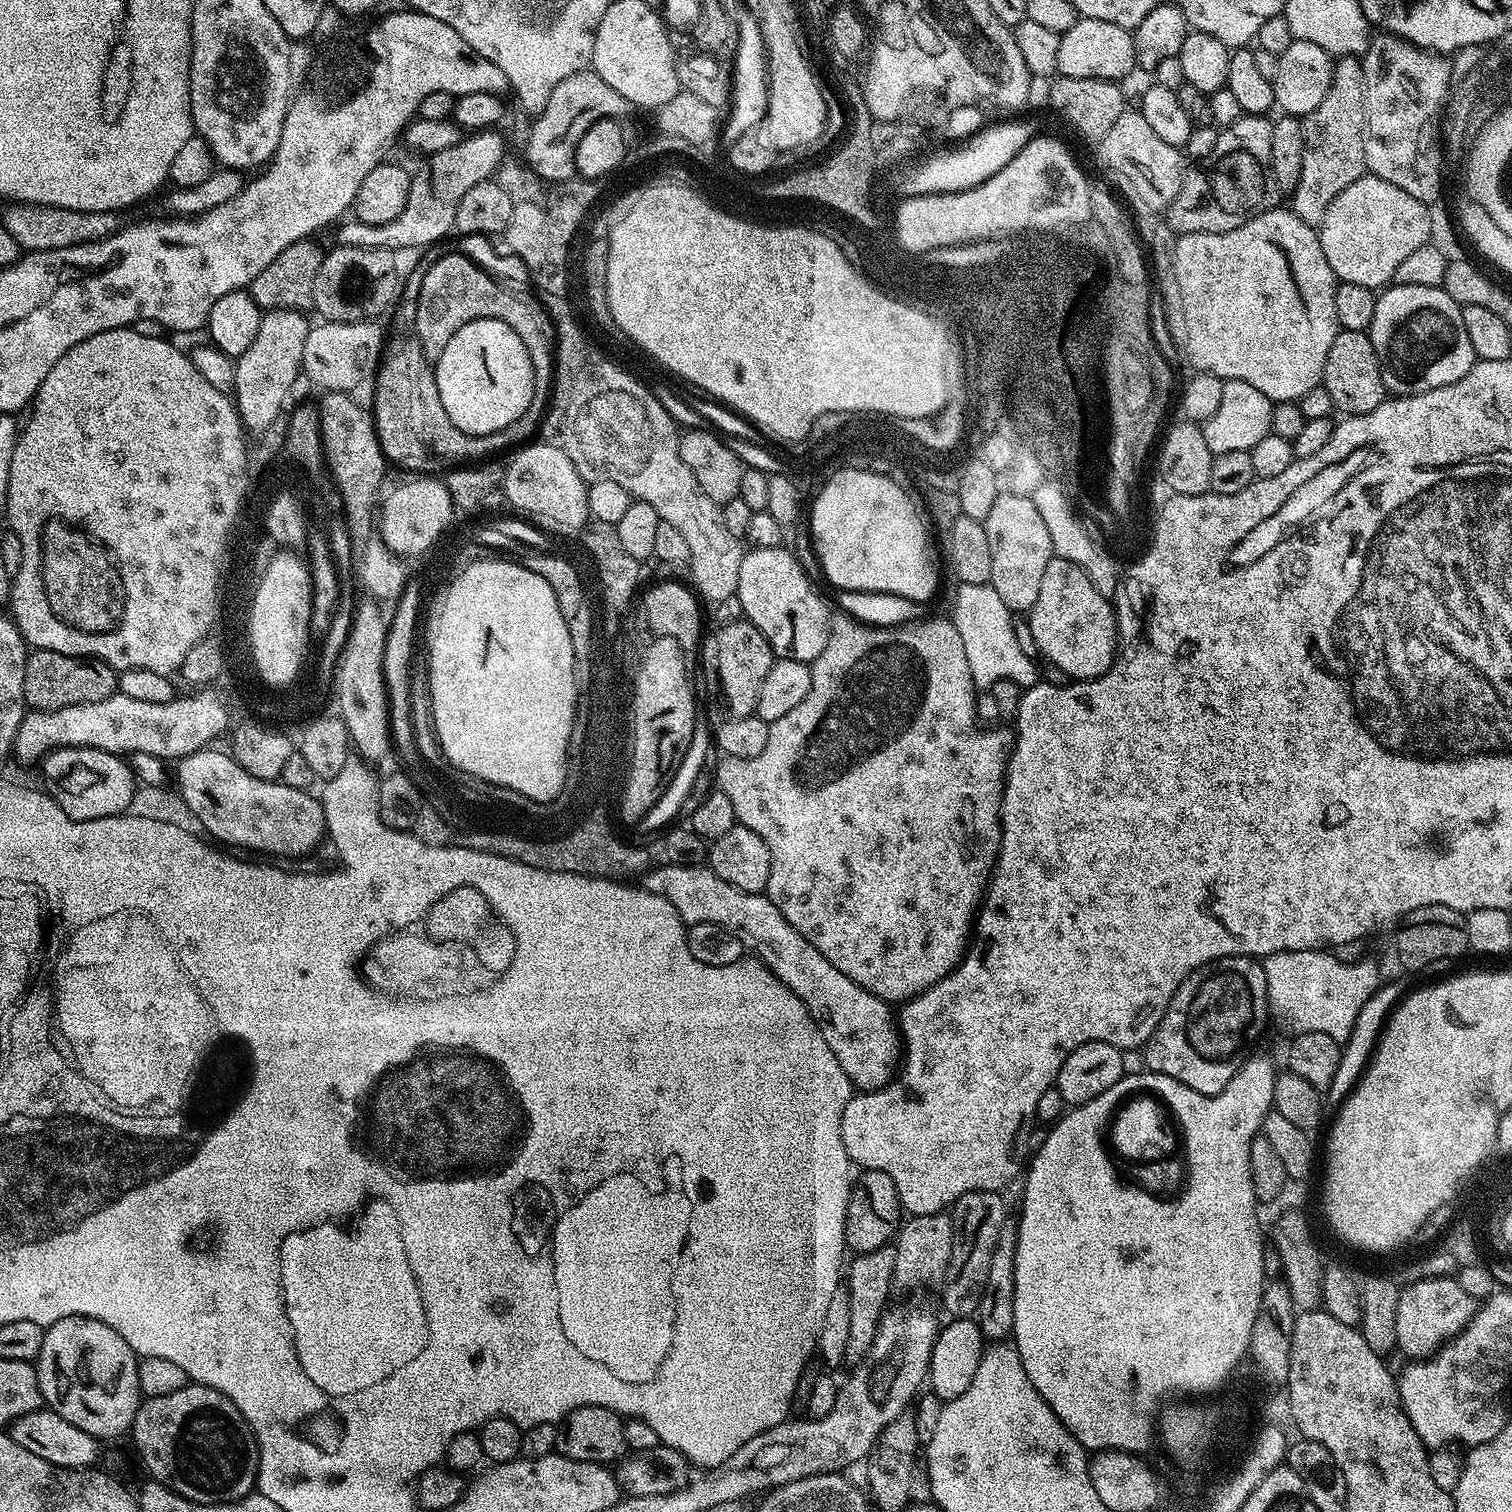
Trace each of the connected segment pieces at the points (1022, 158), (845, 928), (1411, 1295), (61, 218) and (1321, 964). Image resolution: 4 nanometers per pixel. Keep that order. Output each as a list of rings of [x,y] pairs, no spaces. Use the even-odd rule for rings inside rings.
[[[1043,134],[1029,141],[1002,170],[972,189],[956,193],[928,193],[925,196],[906,196],[899,201],[894,213],[895,243],[908,254],[923,254],[937,248],[990,240],[1001,234],[1028,231],[1032,226],[1058,226],[1060,220],[1082,218],[1086,196],[1083,193],[1085,169],[1076,165],[1074,157],[1060,140],[1051,140]]]
[[[833,615],[830,620],[826,646],[822,650],[822,654],[818,654],[818,658],[811,661],[811,666],[810,694],[806,694],[806,698],[794,710],[790,710],[790,714],[769,724],[766,746],[762,749],[762,754],[758,754],[758,758],[730,756],[721,759],[721,764],[716,768],[716,780],[720,783],[717,785],[719,791],[724,792],[733,803],[739,827],[754,830],[754,834],[758,834],[762,838],[762,842],[766,842],[766,850],[770,850],[770,878],[766,895],[774,902],[774,906],[778,906],[778,910],[782,910],[782,918],[786,918],[786,922],[790,922],[790,926],[794,926],[794,930],[798,930],[798,934],[802,934],[802,938],[806,938],[806,942],[810,942],[810,946],[814,946],[814,950],[818,950],[818,954],[822,954],[822,958],[826,958],[826,962],[830,962],[830,966],[838,966],[838,970],[842,970],[842,974],[846,974],[846,978],[858,982],[858,986],[862,986],[870,994],[889,1002],[912,1000],[919,992],[925,992],[927,988],[934,986],[942,978],[946,978],[964,959],[964,953],[974,931],[974,917],[980,910],[984,893],[988,890],[988,882],[991,880],[992,872],[996,869],[996,862],[1000,858],[1002,839],[1000,808],[1004,798],[1004,772],[1008,768],[1008,757],[1012,754],[1014,736],[1011,731],[979,732],[976,729],[978,689],[970,674],[970,666],[966,662],[966,650],[962,650],[962,638],[958,638],[958,630],[953,626],[951,619],[931,620],[931,618],[925,618],[917,620],[915,624],[901,624],[898,628],[875,628],[872,624],[858,622],[852,616]]]
[[[1447,1275],[1430,1276],[1414,1282],[1400,1293],[1396,1319],[1396,1348],[1404,1351],[1413,1361],[1431,1356],[1445,1340],[1457,1336],[1472,1321],[1478,1302]]]
[[[17,204],[7,205],[2,216],[6,230],[10,230],[10,238],[18,242],[18,246],[25,253],[49,252],[62,250],[66,246],[89,244],[95,240],[105,240],[119,232],[122,227],[120,212],[103,212],[102,210],[66,210],[45,204]]]
[[[1294,950],[1293,952],[1275,952],[1263,957],[1266,986],[1268,987],[1268,1002],[1273,1013],[1282,1016],[1293,1028],[1293,1033],[1317,1032],[1330,1034],[1334,1042],[1341,1046],[1347,1044],[1354,1032],[1354,1026],[1362,1006],[1381,988],[1380,968],[1374,961],[1361,958],[1354,962],[1342,962],[1328,950]]]

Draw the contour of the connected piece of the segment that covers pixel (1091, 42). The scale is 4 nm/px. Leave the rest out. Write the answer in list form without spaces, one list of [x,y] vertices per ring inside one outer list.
[[[1077,19],[1070,30],[1062,33],[1058,42],[1057,73],[1070,78],[1098,78],[1099,80],[1123,81],[1123,76],[1131,68],[1137,67],[1134,54],[1132,32],[1114,22],[1101,20]]]

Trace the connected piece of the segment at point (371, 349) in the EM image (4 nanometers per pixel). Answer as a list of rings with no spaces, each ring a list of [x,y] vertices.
[[[375,319],[355,320],[338,324],[335,322],[313,323],[306,334],[306,342],[302,346],[302,362],[300,367],[303,375],[309,376],[320,390],[351,393],[362,385],[360,376],[371,368],[374,372],[382,356],[386,343],[386,332],[376,325]]]

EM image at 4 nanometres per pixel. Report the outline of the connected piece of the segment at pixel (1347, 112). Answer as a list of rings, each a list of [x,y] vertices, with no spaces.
[[[1341,56],[1332,65],[1332,81],[1330,82],[1330,90],[1326,90],[1326,98],[1322,98],[1322,102],[1302,120],[1304,126],[1304,149],[1302,150],[1302,178],[1298,178],[1298,186],[1290,193],[1290,207],[1294,214],[1298,214],[1298,218],[1302,218],[1302,222],[1318,226],[1326,218],[1326,210],[1330,210],[1330,202],[1334,202],[1334,198],[1338,198],[1338,194],[1342,194],[1342,190],[1346,190],[1346,186],[1350,186],[1350,182],[1358,182],[1360,176],[1366,172],[1366,129],[1368,122],[1364,113],[1364,65],[1355,56]]]

